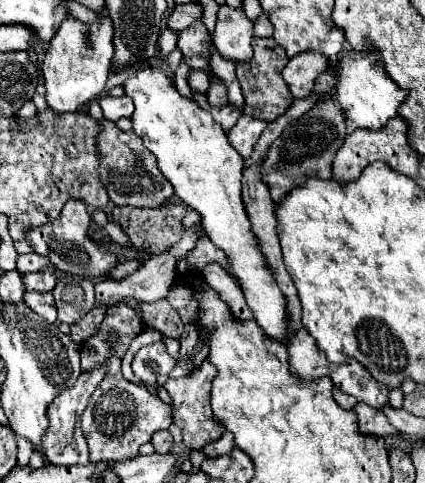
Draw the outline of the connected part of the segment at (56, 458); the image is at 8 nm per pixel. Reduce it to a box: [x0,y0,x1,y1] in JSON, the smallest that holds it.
[41,367,105,465]

